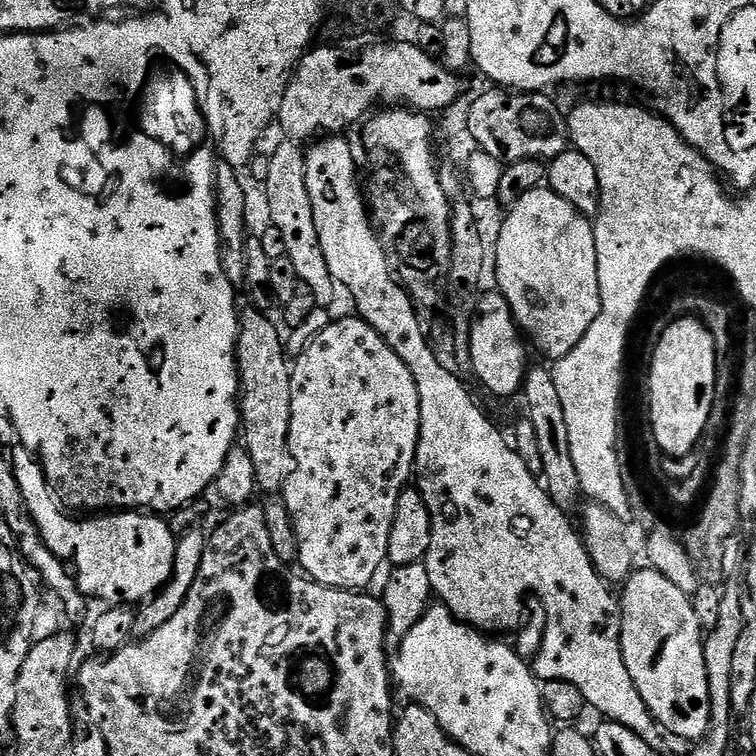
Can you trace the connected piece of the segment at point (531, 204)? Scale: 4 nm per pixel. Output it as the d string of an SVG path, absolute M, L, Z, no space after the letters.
M537 186L531 188L529 192L524 192L522 198L518 198L515 204L507 209L508 217L504 220L504 225L500 228L500 237L496 240L496 284L500 295L506 298L506 302L512 311L512 317L516 319L516 326L521 333L529 341L530 339L536 343L536 348L544 356L549 356L552 362L561 360L566 354L570 354L570 350L574 350L574 346L578 346L578 342L582 342L582 338L586 334L586 330L590 330L590 326L594 322L594 318L598 318L600 313L600 287L598 286L598 254L594 246L594 234L592 233L594 224L589 217L584 216L574 206L566 202L559 194L552 191L548 186Z

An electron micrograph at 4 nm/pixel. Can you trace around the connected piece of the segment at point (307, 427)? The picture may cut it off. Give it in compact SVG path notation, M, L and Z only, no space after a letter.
M349 314L345 320L333 319L313 341L310 342L300 356L295 357L290 368L292 381L290 382L290 434L288 435L288 455L291 471L284 481L282 502L288 507L292 519L292 528L296 531L298 548L296 554L299 567L307 579L323 584L333 590L364 590L368 583L376 576L380 567L385 567L388 558L388 543L390 542L390 526L394 526L394 510L398 510L398 498L404 489L409 487L416 467L416 447L420 437L420 399L418 386L410 374L410 370L386 346L386 342L374 329L355 314Z

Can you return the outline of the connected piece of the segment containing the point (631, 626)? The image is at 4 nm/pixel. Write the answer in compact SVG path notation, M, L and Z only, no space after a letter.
M644 568L633 571L625 581L620 594L620 625L622 634L623 661L634 679L642 700L646 702L648 712L677 741L692 740L699 742L712 727L710 714L709 680L706 674L704 631L694 614L691 597L676 587L671 580L660 572Z

